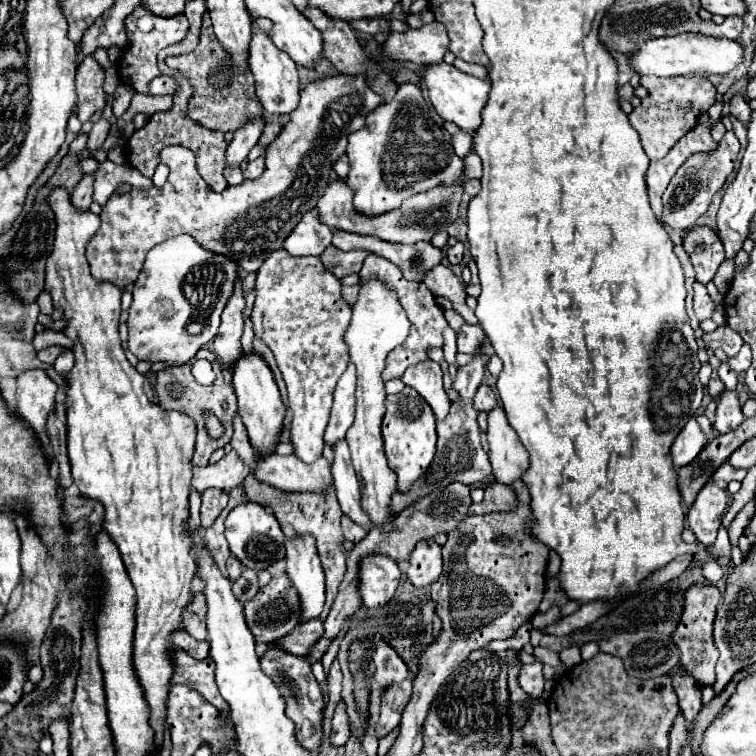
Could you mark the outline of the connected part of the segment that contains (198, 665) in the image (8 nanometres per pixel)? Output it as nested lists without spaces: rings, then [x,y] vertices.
[[[184,650],[174,652],[174,678],[172,684],[186,684],[194,690],[198,690],[208,702],[212,702],[220,712],[228,712],[226,700],[220,696],[218,686],[216,686],[216,666],[210,658],[206,660],[196,660]]]

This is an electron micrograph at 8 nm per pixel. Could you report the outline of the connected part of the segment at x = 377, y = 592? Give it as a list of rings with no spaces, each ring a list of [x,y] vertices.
[[[364,556],[360,560],[360,598],[368,608],[384,606],[396,592],[400,568],[388,556]]]

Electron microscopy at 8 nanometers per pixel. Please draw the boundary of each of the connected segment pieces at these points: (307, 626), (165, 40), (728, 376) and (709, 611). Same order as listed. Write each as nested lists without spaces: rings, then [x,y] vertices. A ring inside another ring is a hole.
[[[312,618],[300,626],[296,626],[288,636],[268,644],[268,646],[280,646],[282,650],[290,652],[290,654],[296,654],[296,656],[306,656],[312,648],[312,644],[316,644],[316,640],[324,634],[324,628],[322,628],[322,620],[320,618]]]
[[[140,6],[136,8],[136,12],[132,12],[132,16],[128,16],[126,20],[126,34],[128,34],[128,42],[130,42],[130,48],[126,48],[122,52],[122,60],[118,64],[118,74],[120,74],[120,80],[122,84],[130,86],[140,92],[140,94],[150,94],[150,80],[160,76],[160,70],[156,66],[156,54],[166,48],[166,46],[172,46],[180,40],[184,40],[188,32],[188,20],[186,16],[174,16],[174,18],[160,18],[152,12],[148,12],[148,8]]]
[[[724,360],[724,362],[722,362],[722,366],[718,368],[718,376],[720,376],[720,380],[724,382],[724,386],[726,386],[728,390],[736,390],[738,374],[728,366],[728,360]]]
[[[692,586],[686,592],[686,606],[684,606],[684,614],[682,620],[676,628],[676,632],[672,634],[672,638],[676,640],[676,646],[680,648],[682,660],[680,666],[696,680],[696,684],[700,688],[704,686],[712,686],[716,676],[714,676],[714,664],[718,660],[718,652],[712,640],[712,624],[714,624],[714,616],[716,616],[716,608],[722,600],[722,594],[716,586]]]

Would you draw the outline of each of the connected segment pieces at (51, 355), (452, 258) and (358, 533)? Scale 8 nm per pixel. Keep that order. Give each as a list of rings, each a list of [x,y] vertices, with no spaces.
[[[48,346],[44,350],[38,352],[38,360],[40,362],[46,362],[46,364],[54,364],[54,360],[62,354],[62,348],[60,346]]]
[[[458,242],[458,244],[450,246],[448,252],[446,252],[446,258],[448,258],[450,264],[462,264],[462,260],[464,260],[464,244]]]
[[[342,516],[342,534],[344,534],[346,540],[350,540],[350,542],[356,544],[356,542],[360,542],[368,534],[368,530],[360,528],[358,524],[352,524],[352,520],[348,520],[346,516]]]

